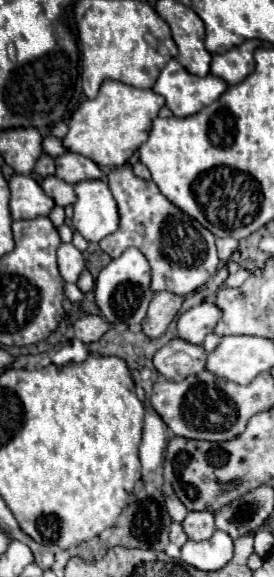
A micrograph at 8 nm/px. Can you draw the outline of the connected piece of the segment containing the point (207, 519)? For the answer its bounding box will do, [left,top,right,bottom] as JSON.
[182,512,216,540]

